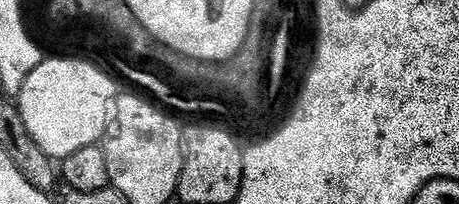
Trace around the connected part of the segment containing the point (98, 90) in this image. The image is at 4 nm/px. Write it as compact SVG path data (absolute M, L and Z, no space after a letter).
M51 56L24 80L24 88L16 96L16 105L32 140L44 148L49 158L67 158L72 152L80 152L80 148L97 146L105 139L116 97L110 78L113 77L100 67L90 70L90 66Z

